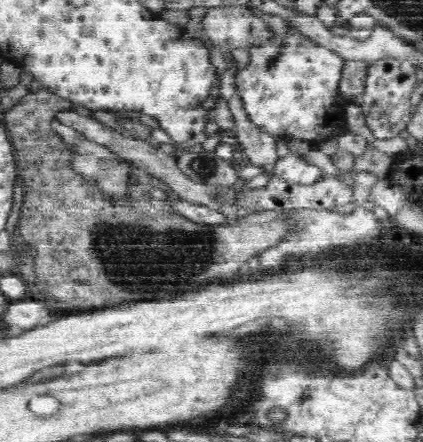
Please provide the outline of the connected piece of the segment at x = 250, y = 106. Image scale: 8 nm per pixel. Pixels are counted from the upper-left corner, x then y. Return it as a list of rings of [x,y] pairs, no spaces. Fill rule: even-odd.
[[[291,28],[285,34],[273,34],[273,38],[263,42],[259,48],[251,48],[249,66],[235,74],[235,87],[241,96],[243,110],[253,124],[275,138],[287,141],[299,139],[316,144],[328,140],[334,136],[335,130],[341,130],[345,126],[345,104],[335,102],[339,96],[337,86],[343,74],[341,70],[345,68],[346,61],[338,52],[316,43],[309,35],[304,35],[299,30]]]

